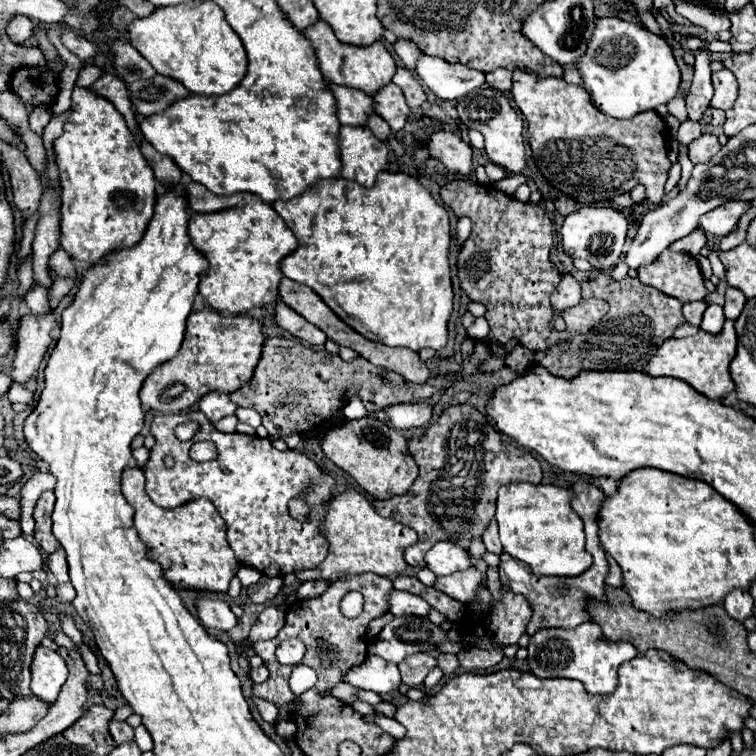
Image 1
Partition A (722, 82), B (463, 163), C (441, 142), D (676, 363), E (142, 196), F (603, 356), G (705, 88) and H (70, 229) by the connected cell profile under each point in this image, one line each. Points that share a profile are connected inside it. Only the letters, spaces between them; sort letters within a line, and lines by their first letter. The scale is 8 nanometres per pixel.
A
B C
D
E H
F
G

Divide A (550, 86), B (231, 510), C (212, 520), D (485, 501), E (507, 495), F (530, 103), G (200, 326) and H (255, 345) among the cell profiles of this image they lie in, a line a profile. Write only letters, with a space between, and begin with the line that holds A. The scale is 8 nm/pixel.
A F
B
C
D
E
G H

